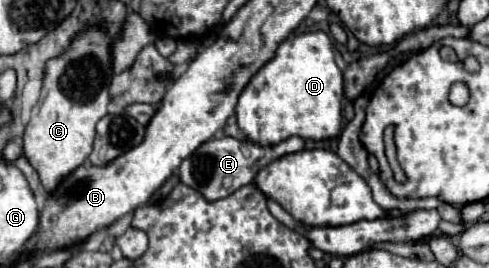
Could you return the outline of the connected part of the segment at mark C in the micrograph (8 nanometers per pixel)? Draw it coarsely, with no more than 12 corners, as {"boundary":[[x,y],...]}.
{"boundary":[[92,27],[50,59],[24,131],[46,193],[92,153],[112,37]]}

